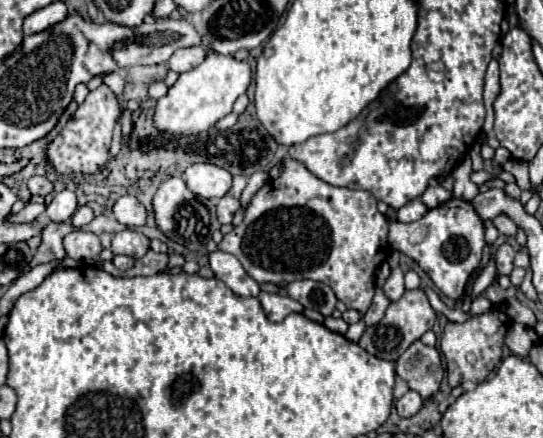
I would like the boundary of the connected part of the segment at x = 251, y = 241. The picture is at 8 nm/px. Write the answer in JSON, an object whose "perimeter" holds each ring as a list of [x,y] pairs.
{"perimeter":[[[286,158],[284,170],[276,180],[266,182],[252,198],[244,212],[244,220],[240,226],[232,228],[222,242],[218,244],[222,252],[234,254],[244,270],[256,282],[272,282],[278,286],[286,286],[294,280],[316,280],[332,286],[338,300],[346,304],[346,308],[354,308],[360,314],[368,310],[374,296],[374,270],[380,262],[386,260],[388,246],[388,222],[384,214],[376,208],[376,198],[368,190],[352,190],[338,188],[316,178],[304,164]]]}

